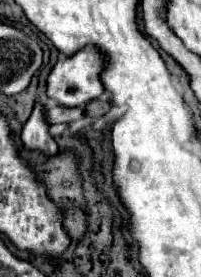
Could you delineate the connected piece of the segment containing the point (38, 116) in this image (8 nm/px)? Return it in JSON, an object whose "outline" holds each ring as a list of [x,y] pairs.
{"outline":[[[37,103],[31,117],[27,119],[27,123],[21,129],[21,143],[25,149],[29,151],[37,151],[45,157],[53,157],[57,155],[57,143],[53,141],[53,137],[49,135],[49,125],[43,117],[43,107]]]}

